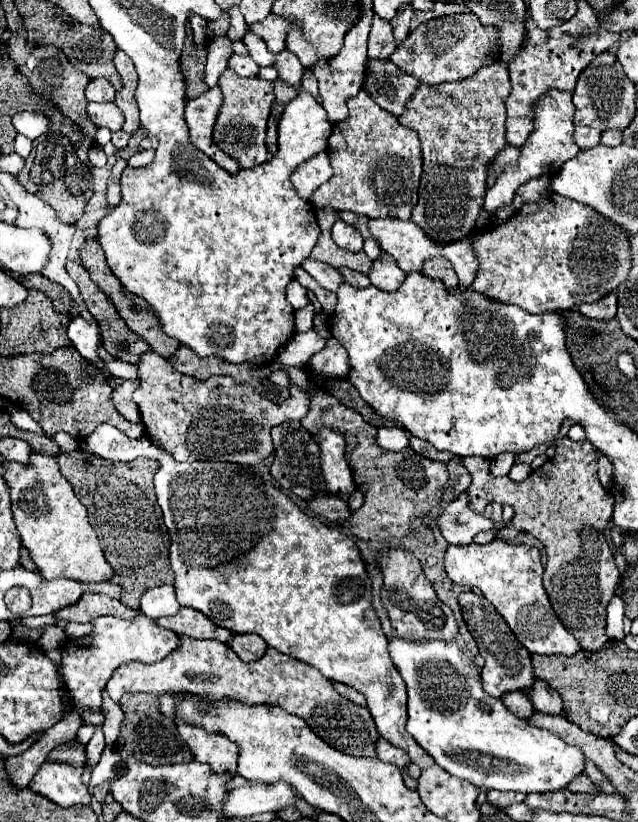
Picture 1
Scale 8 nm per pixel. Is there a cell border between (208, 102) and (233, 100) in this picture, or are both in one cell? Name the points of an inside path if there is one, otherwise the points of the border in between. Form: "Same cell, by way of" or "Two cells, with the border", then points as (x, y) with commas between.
Two cells, with the border (217, 86), (219, 86), (222, 92), (223, 101), (214, 123), (212, 139), (226, 155), (229, 155), (238, 162), (240, 169)

